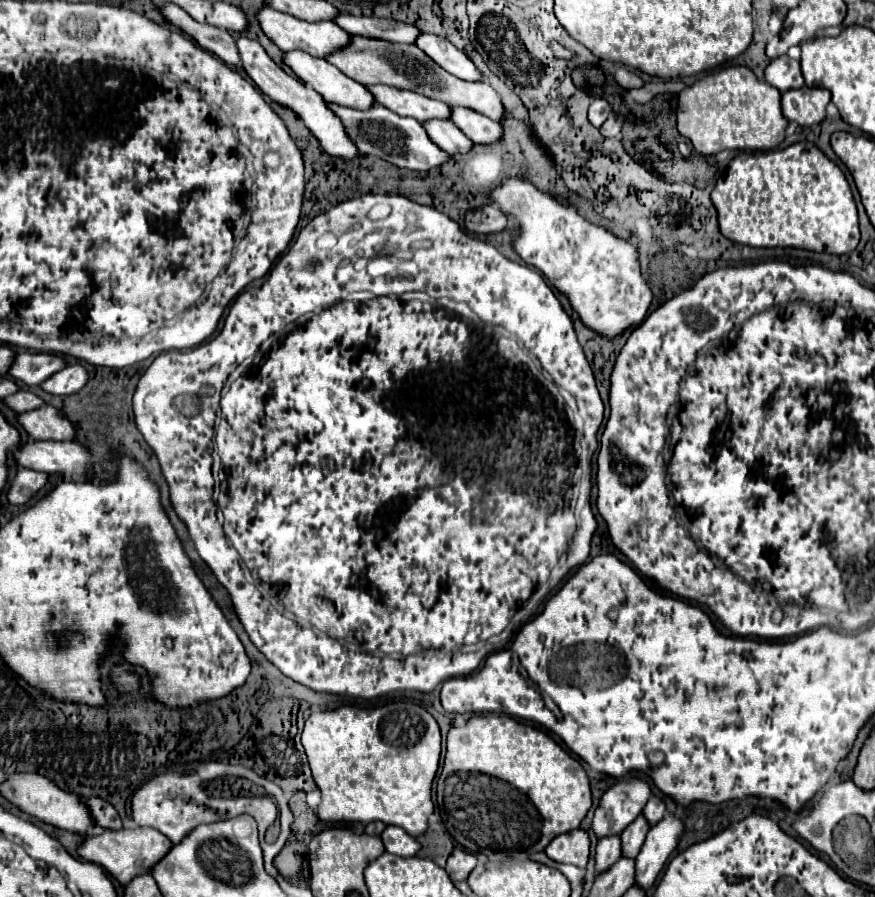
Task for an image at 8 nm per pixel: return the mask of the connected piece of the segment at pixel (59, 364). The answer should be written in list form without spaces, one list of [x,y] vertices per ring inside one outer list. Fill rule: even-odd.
[[[20,352],[14,356],[14,362],[8,374],[28,386],[42,384],[48,376],[62,370],[66,364],[60,356],[54,354],[38,354],[38,352]]]

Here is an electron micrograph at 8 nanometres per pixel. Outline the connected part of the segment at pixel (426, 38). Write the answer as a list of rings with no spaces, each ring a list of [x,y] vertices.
[[[420,34],[414,42],[420,50],[424,50],[438,66],[442,66],[446,72],[462,78],[462,80],[472,80],[472,82],[482,82],[480,70],[474,66],[474,62],[458,50],[452,42],[446,38],[434,36],[434,34]]]

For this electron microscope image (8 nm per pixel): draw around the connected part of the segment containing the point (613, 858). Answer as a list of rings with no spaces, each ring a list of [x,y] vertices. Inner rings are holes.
[[[608,836],[604,840],[598,840],[596,846],[596,870],[594,874],[606,872],[612,864],[620,860],[620,838],[618,836]]]

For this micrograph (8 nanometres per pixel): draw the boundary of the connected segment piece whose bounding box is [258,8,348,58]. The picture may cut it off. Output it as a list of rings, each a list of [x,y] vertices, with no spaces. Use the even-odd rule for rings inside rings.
[[[262,8],[258,12],[258,24],[262,28],[262,32],[282,50],[282,52],[288,52],[288,50],[304,50],[312,56],[318,56],[318,58],[324,58],[328,52],[334,52],[336,48],[342,48],[346,42],[348,42],[348,34],[328,22],[328,20],[320,20],[320,22],[306,22],[306,20],[298,20],[298,18],[292,18],[292,16],[284,16],[282,12],[276,12],[274,8]]]

